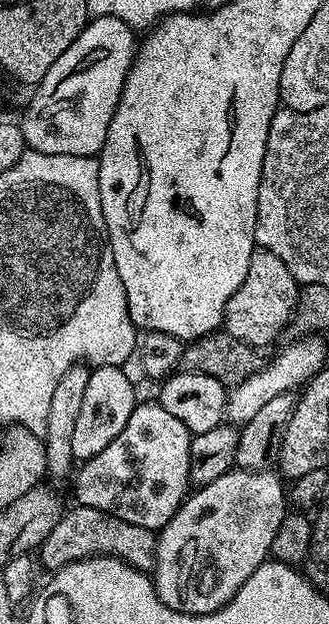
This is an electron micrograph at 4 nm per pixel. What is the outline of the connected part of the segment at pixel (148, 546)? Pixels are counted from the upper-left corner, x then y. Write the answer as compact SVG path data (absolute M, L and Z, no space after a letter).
M80 507L77 510L73 517L68 515L63 518L62 531L51 533L40 545L38 561L43 568L45 565L48 571L55 571L72 561L101 555L118 557L127 565L145 571L155 566L157 534L153 530L146 527L134 527L134 523L126 523L122 519L111 517L108 513L100 514L96 509Z

